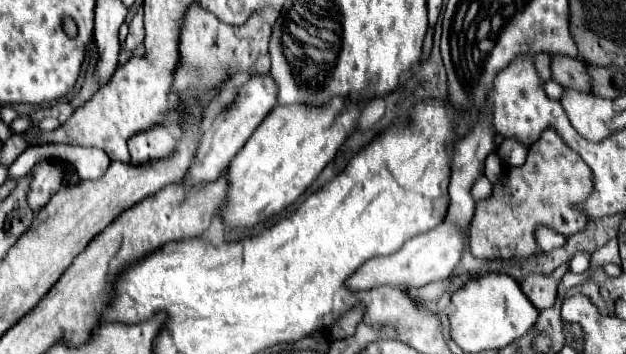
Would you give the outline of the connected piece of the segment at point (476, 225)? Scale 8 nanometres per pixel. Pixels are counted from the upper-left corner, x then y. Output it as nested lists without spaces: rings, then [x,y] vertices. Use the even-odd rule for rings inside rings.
[[[545,129],[529,147],[527,161],[521,167],[503,163],[501,181],[493,185],[491,197],[477,203],[477,213],[469,223],[469,249],[477,259],[531,257],[537,253],[537,239],[533,237],[537,225],[545,225],[567,237],[585,231],[589,221],[581,217],[577,205],[581,205],[589,193],[593,193],[593,173],[589,173],[589,165],[585,165],[553,129]]]

